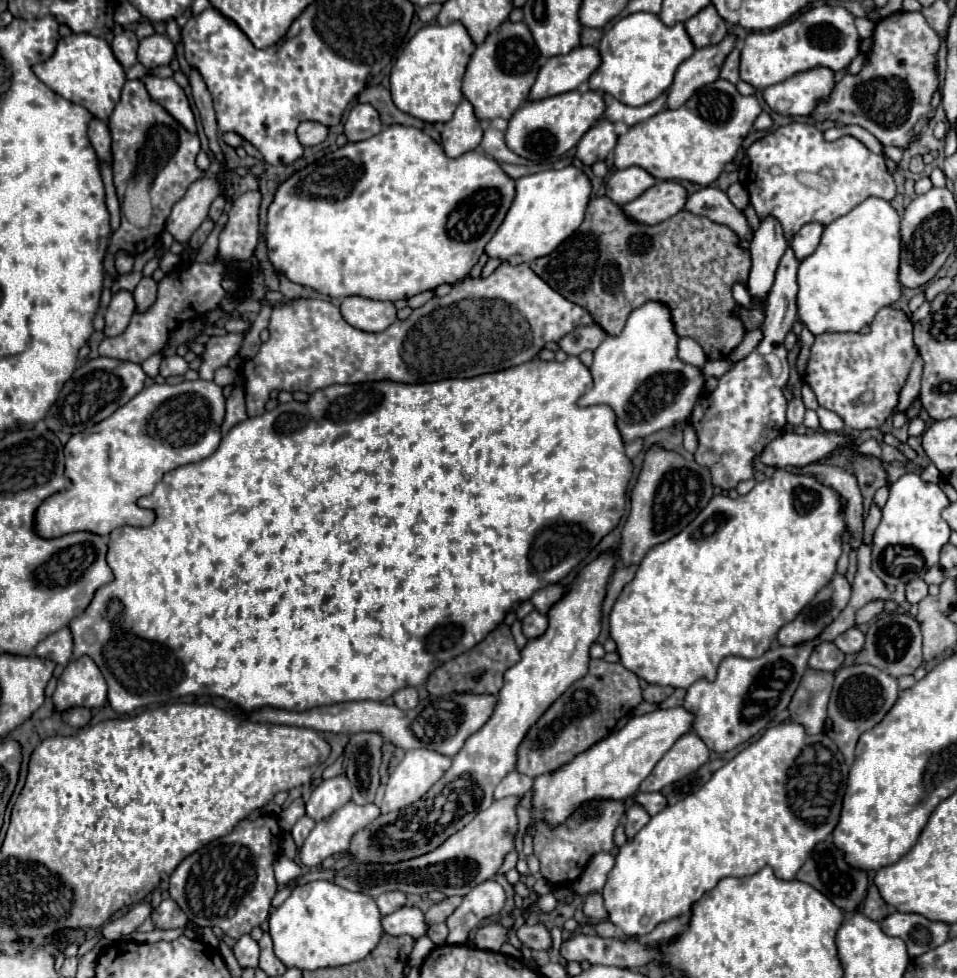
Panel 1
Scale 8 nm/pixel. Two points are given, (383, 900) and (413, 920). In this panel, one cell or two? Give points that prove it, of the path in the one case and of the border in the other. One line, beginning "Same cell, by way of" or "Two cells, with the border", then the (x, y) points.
Two cells, with the border (382, 916), (393, 914), (393, 912), (397, 912), (397, 910), (408, 904)

